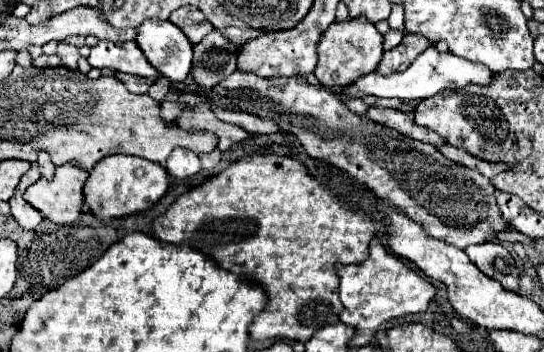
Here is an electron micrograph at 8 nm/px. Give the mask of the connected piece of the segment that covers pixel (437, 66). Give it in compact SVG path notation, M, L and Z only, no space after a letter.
M434 44L428 46L404 72L392 72L388 76L382 76L380 72L370 72L366 76L360 76L354 84L346 86L342 90L342 100L350 98L364 98L364 96L376 96L376 98L398 98L402 102L406 100L424 100L428 96L434 96L436 92L444 88L464 88L468 84L490 84L492 74L486 66L468 62L464 58L454 56L452 52L438 52Z

